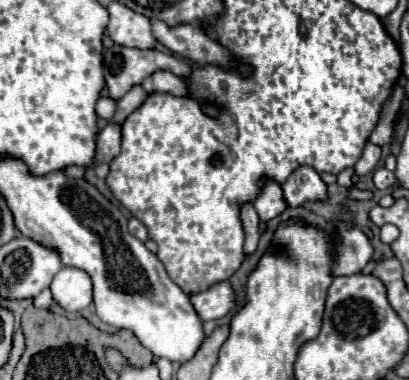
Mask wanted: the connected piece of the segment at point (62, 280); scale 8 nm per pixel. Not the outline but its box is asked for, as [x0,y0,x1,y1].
[51,266,93,312]

